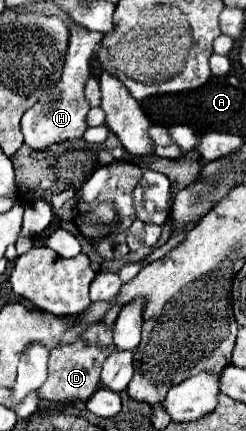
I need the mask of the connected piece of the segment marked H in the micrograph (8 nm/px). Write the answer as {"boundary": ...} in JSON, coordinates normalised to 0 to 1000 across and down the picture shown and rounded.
{"boundary":[[[297,58],[280,72],[289,72],[280,118],[264,132],[264,155],[256,155],[256,174],[248,174],[240,193],[191,220],[175,220],[118,258],[102,258],[102,267],[85,276],[85,304],[102,313],[102,332],[126,346],[183,346],[207,332],[248,332],[272,323],[329,323],[337,304],[354,299],[346,267],[362,258],[362,239],[354,239],[337,211],[346,211],[354,183],[370,174],[362,169],[370,123],[378,123],[386,104],[411,95],[411,86],[402,86],[411,77],[346,67],[329,58]]]}

